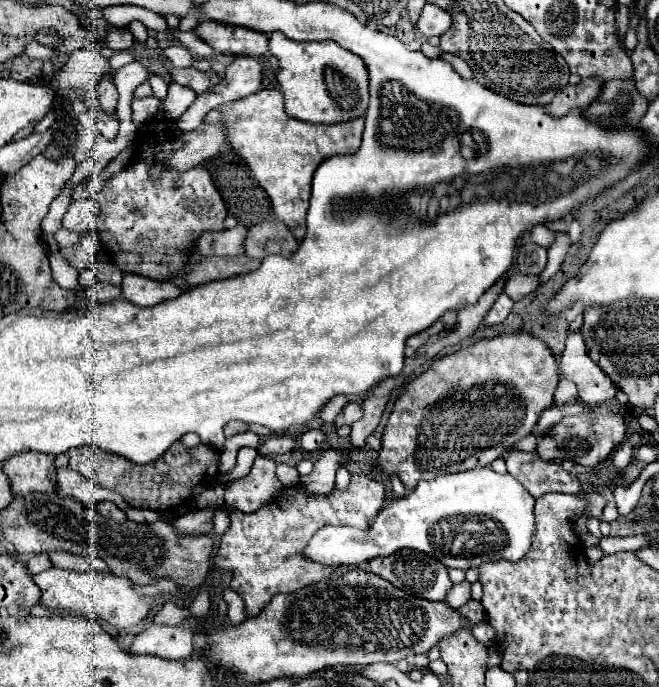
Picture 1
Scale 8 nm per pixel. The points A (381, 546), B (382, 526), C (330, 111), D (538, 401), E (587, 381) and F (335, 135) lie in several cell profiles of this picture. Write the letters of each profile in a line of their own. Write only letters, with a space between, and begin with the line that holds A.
A B
C
D
E
F

